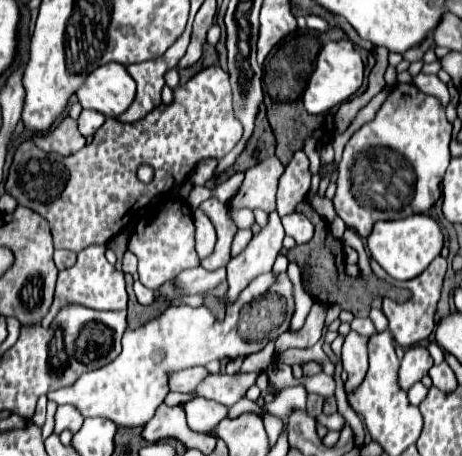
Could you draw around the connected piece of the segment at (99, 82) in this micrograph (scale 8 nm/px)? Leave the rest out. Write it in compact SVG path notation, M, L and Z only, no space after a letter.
M107 63L89 73L75 95L83 109L95 109L105 117L117 117L133 103L135 81L121 63Z

